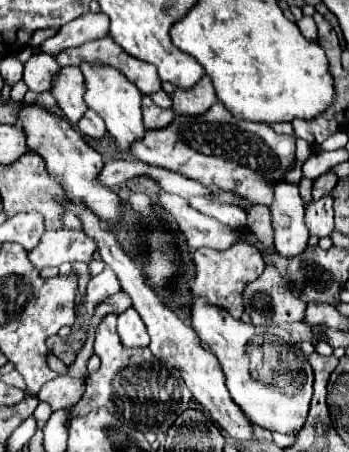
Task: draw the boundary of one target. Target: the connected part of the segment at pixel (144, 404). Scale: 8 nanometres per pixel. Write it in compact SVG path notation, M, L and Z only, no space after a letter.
M107 315L101 321L95 337L95 355L99 355L101 367L97 373L87 377L85 393L79 403L75 403L75 411L71 411L71 417L87 415L89 411L105 407L107 403L111 415L123 419L123 423L127 423L129 427L135 427L143 433L167 433L173 421L191 407L193 395L173 367L167 367L161 359L155 359L155 355L151 355L147 347L123 347L117 335L117 315Z

